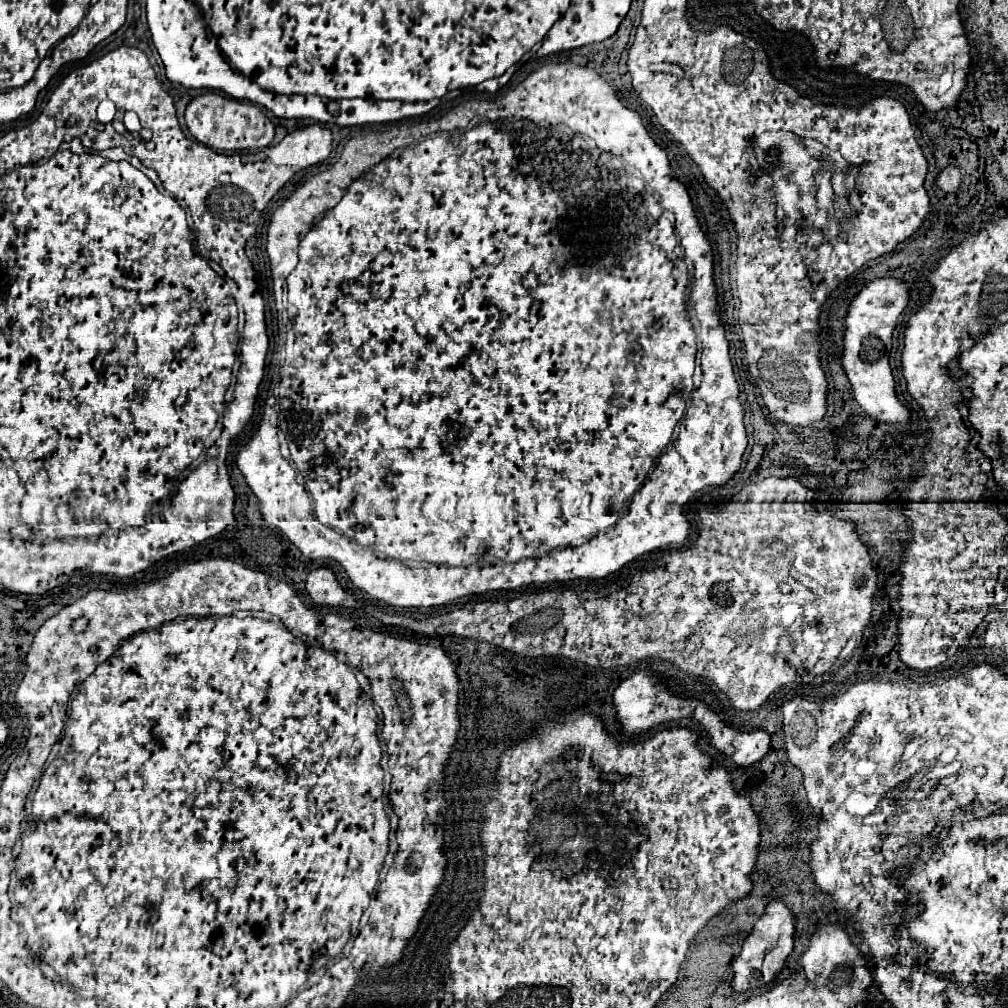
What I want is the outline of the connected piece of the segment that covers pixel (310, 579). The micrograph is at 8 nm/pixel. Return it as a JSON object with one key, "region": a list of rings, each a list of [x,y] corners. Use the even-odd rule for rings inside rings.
{"region":[[[320,567],[309,573],[305,582],[309,596],[317,604],[339,606],[345,598],[345,590],[337,584],[335,574],[327,567]]]}

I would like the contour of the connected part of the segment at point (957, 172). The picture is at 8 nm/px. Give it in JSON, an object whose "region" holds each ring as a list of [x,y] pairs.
{"region":[[[948,166],[939,172],[939,176],[937,176],[935,184],[937,184],[937,186],[943,190],[943,192],[947,192],[947,194],[953,194],[953,192],[957,192],[957,190],[959,190],[962,178],[963,174],[960,168]]]}

